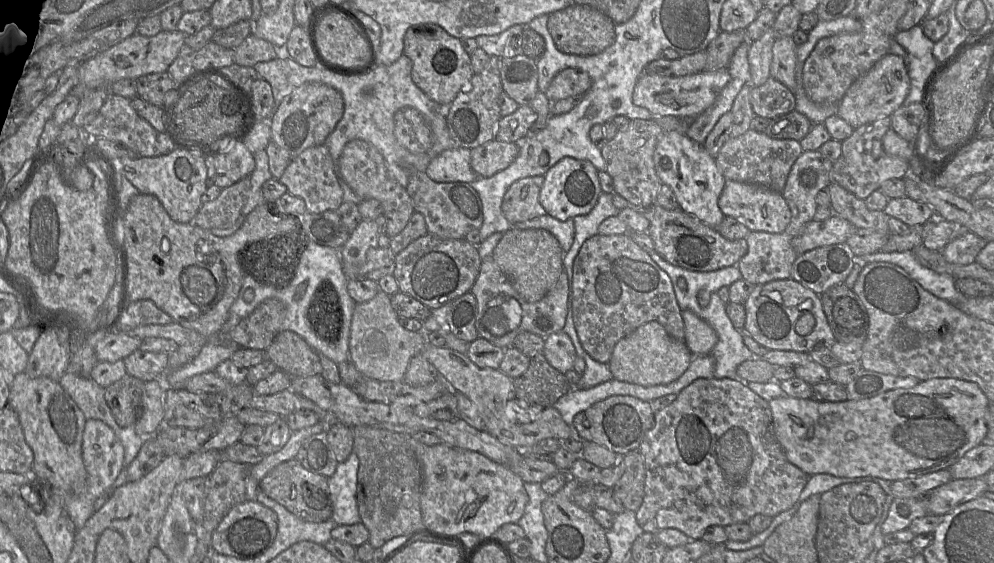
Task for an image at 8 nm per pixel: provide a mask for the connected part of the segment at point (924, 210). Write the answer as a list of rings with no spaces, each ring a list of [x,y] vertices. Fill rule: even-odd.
[[[907,196],[889,199],[885,209],[887,215],[912,226],[924,225],[935,219],[935,212],[927,204],[917,202]]]

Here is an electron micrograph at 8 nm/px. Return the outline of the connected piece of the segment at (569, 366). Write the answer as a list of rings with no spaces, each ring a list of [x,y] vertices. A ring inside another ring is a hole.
[[[564,331],[547,336],[544,342],[543,355],[550,365],[563,374],[573,369],[578,355],[572,340]]]

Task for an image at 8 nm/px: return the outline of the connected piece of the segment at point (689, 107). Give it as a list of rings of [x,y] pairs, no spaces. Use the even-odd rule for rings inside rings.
[[[726,68],[684,76],[642,74],[633,91],[633,103],[656,115],[693,119],[714,103],[730,78]]]

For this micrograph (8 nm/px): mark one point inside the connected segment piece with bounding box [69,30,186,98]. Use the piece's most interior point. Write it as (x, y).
(136, 56)

